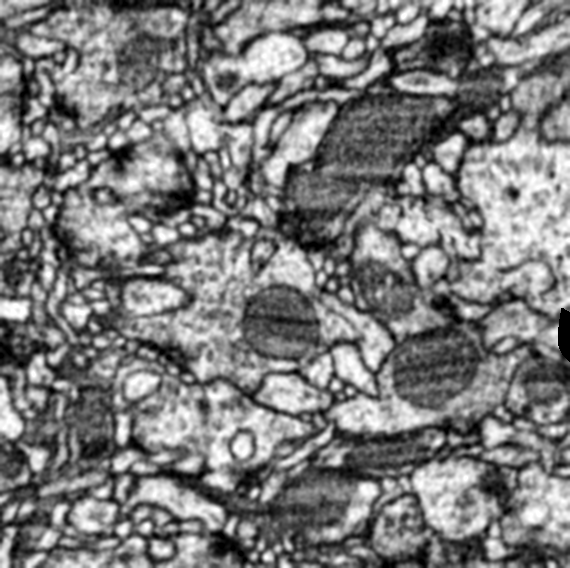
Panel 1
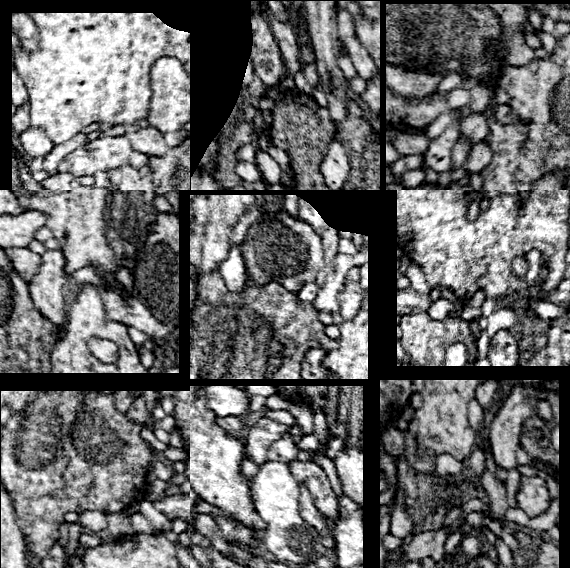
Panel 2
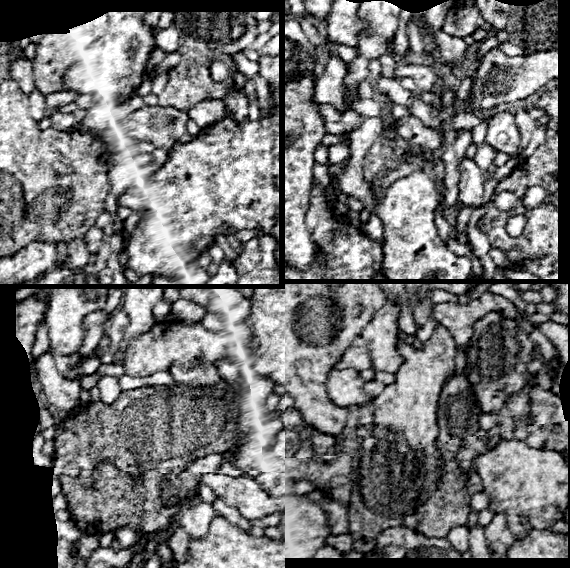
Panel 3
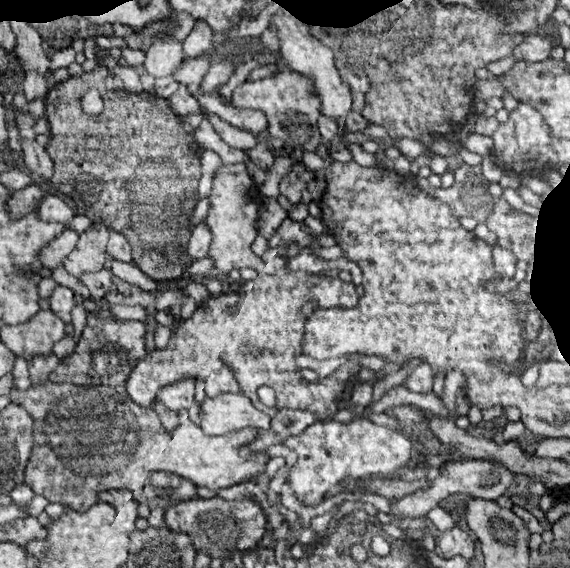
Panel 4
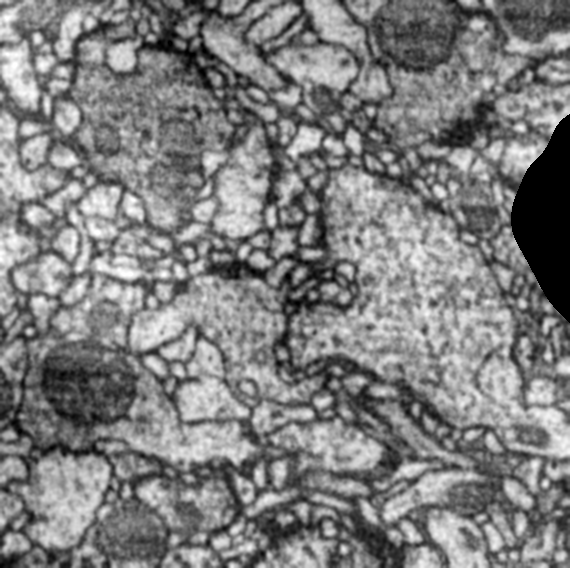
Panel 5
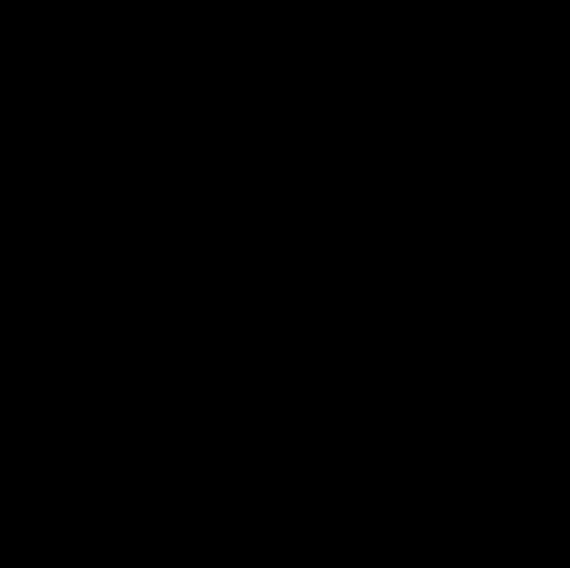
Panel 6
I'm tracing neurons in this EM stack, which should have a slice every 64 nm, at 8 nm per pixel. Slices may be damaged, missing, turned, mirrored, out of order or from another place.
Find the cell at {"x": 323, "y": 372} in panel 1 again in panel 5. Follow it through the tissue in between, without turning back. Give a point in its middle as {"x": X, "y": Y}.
{"x": 207, "y": 361}

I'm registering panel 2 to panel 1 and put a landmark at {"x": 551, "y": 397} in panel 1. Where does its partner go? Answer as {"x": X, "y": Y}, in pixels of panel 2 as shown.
{"x": 298, "y": 247}

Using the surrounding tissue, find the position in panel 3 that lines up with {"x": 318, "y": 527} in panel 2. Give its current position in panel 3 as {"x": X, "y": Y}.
{"x": 110, "y": 301}

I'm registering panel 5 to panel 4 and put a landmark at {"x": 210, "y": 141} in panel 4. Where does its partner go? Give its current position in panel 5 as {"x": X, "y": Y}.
{"x": 236, "y": 106}

